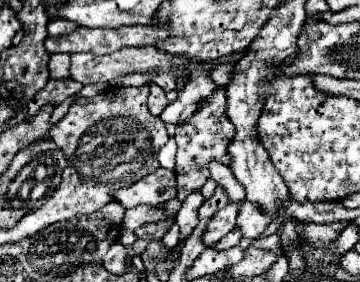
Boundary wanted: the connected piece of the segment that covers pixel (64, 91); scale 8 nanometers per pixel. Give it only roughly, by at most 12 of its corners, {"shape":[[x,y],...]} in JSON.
{"shape":[[50,79],[28,105],[32,117],[44,103],[62,103],[84,85]]}

